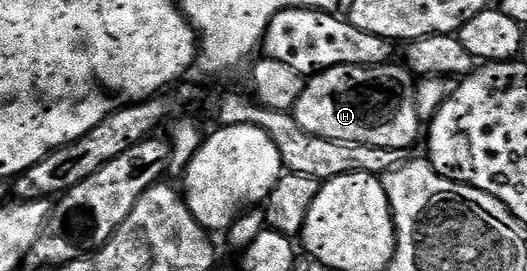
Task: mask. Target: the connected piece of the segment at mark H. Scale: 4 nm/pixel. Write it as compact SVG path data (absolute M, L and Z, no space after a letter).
M388 63L385 65L338 65L324 69L306 78L301 99L297 99L293 115L305 131L311 135L321 135L325 139L365 143L382 149L410 150L415 140L420 140L421 122L417 115L416 74L406 64Z

